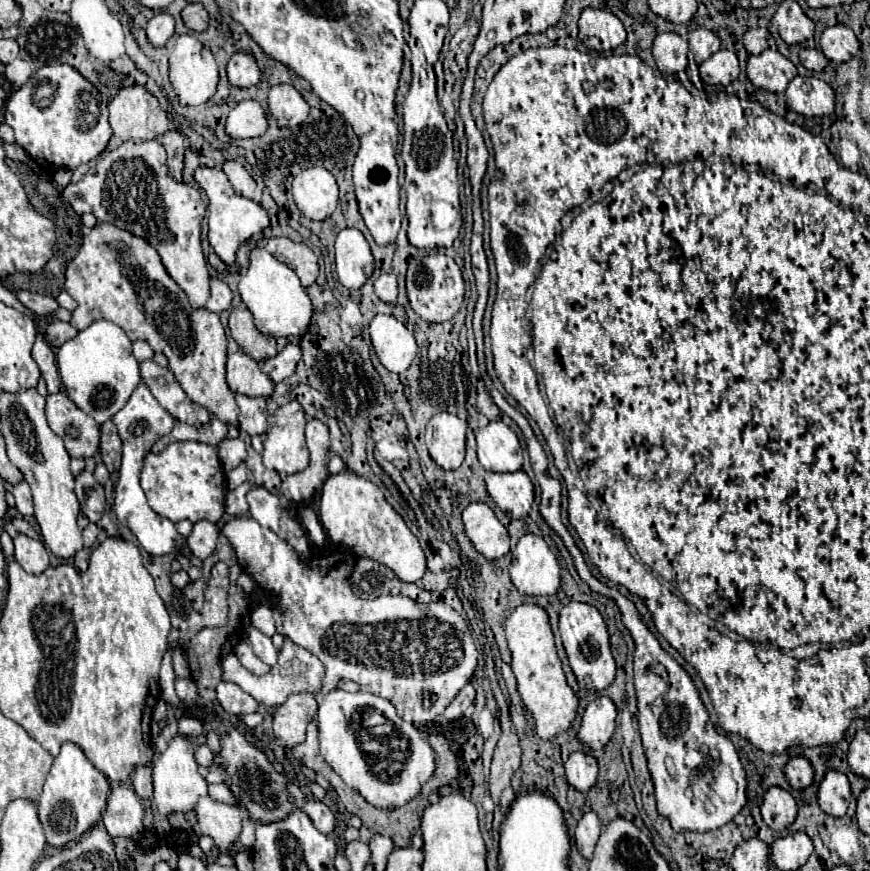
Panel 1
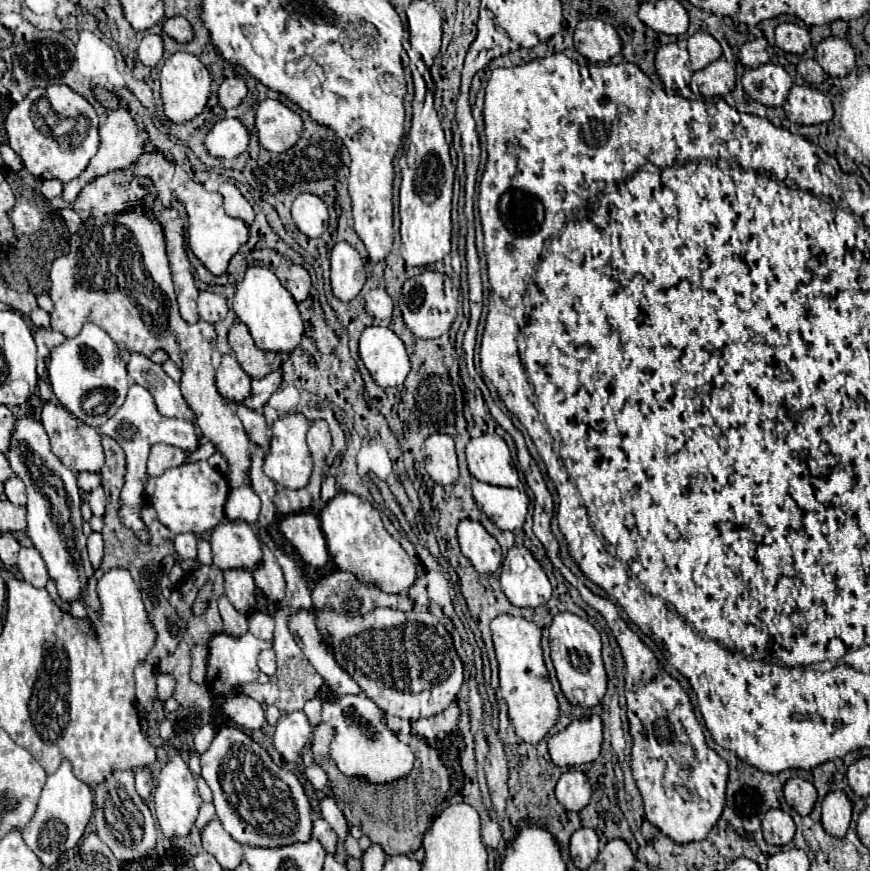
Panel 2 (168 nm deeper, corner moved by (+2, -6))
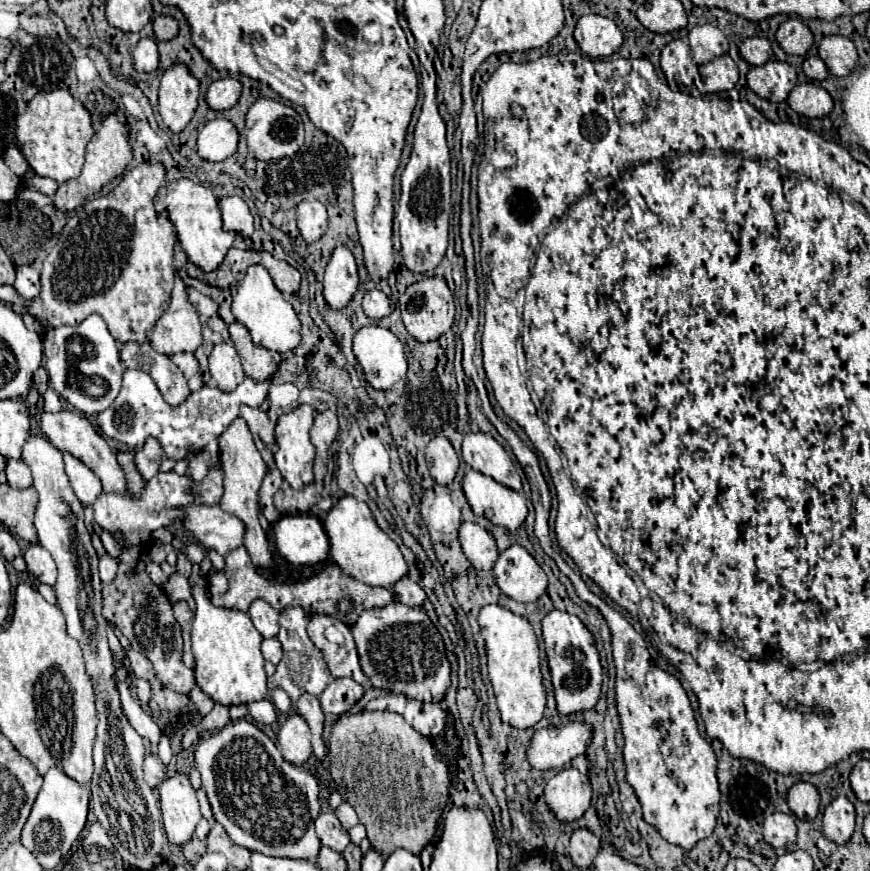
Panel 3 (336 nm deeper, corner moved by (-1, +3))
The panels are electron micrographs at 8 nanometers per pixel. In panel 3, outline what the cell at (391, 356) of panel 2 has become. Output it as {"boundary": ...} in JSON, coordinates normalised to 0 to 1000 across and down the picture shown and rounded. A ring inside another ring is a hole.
{"boundary":[[[434,373],[416,375],[407,385],[405,403],[416,419],[421,437],[434,449],[444,449],[467,433],[464,396],[448,378]]]}

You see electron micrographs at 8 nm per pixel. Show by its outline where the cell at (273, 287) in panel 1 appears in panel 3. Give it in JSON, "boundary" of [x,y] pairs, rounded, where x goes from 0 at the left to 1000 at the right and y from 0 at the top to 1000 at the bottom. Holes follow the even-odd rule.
{"boundary":[[[301,304],[285,307],[283,318],[276,323],[274,334],[267,343],[267,362],[271,364],[274,371],[278,371],[287,380],[290,392],[297,398],[326,405],[326,403],[336,403],[345,394],[345,369],[336,350],[315,330],[315,323],[310,320],[308,311]]]}

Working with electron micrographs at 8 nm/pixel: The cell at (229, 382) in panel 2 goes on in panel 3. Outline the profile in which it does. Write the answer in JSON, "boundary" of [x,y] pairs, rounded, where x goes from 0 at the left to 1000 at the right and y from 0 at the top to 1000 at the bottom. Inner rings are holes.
{"boundary":[[[264,392],[246,396],[244,405],[239,408],[239,421],[246,440],[255,449],[269,449],[274,440],[283,433],[276,419],[276,410]]]}

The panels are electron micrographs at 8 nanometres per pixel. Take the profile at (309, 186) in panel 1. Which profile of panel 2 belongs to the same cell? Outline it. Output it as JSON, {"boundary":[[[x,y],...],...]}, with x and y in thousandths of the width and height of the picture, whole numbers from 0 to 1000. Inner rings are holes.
{"boundary":[[[344,223],[337,230],[334,237],[334,248],[344,262],[355,273],[364,273],[376,264],[378,255],[378,243],[374,232],[364,227],[364,223]]]}

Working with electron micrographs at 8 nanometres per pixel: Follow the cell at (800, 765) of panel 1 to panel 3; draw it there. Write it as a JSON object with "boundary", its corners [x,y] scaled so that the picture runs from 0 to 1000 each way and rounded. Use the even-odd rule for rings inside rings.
{"boundary":[[[915,899],[906,910],[906,927],[917,940],[933,943],[940,936],[943,913],[931,899]]]}

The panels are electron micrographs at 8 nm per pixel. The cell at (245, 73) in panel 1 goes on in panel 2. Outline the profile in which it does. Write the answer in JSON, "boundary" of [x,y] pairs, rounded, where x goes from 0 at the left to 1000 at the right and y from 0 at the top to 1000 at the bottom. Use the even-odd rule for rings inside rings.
{"boundary":[[[266,87],[259,90],[259,94],[252,101],[252,119],[256,124],[270,124],[284,108],[284,99],[279,94],[279,90],[275,87]]]}

